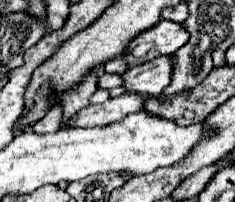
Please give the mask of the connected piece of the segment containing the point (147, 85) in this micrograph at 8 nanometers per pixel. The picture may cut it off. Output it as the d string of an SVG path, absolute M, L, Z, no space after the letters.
M157 57L123 73L125 93L159 95L171 81L171 57Z

